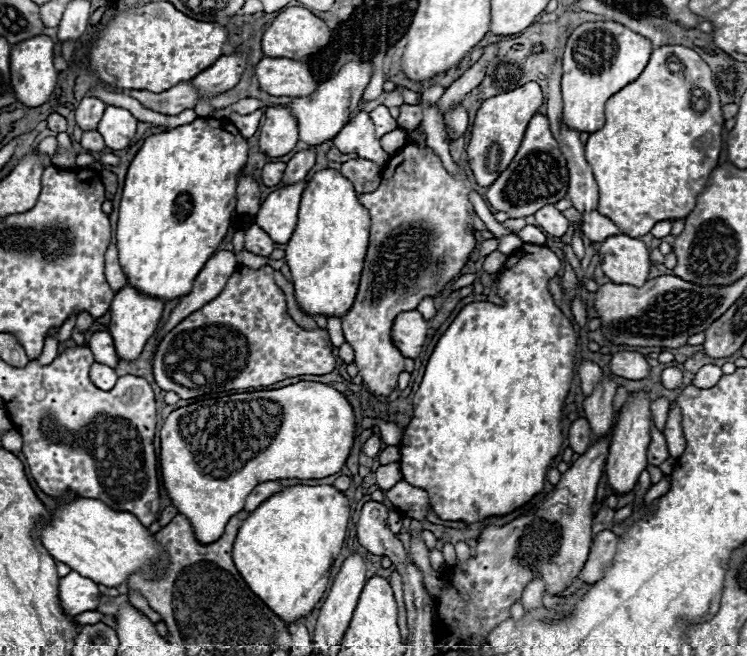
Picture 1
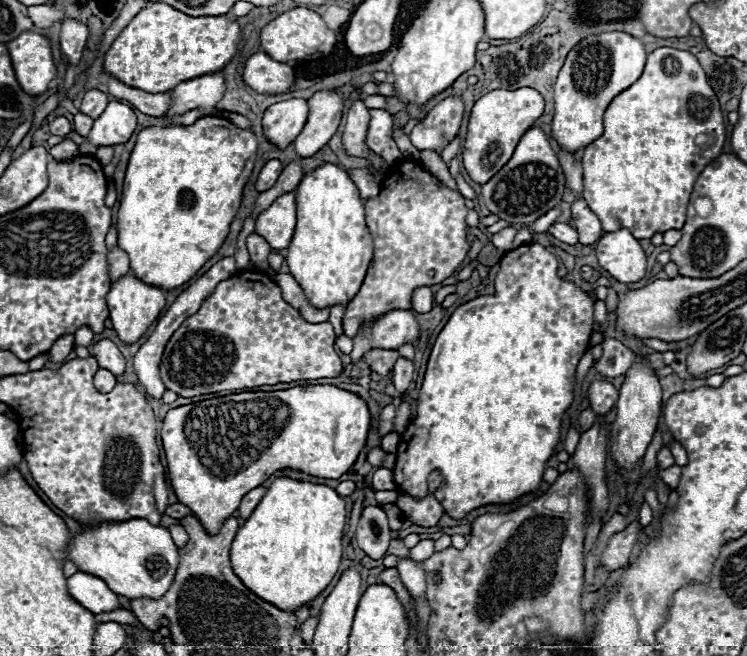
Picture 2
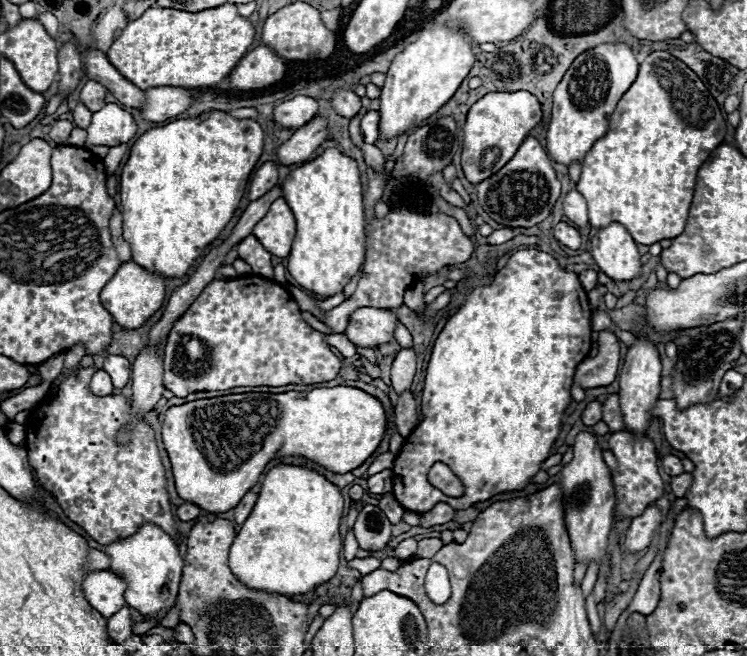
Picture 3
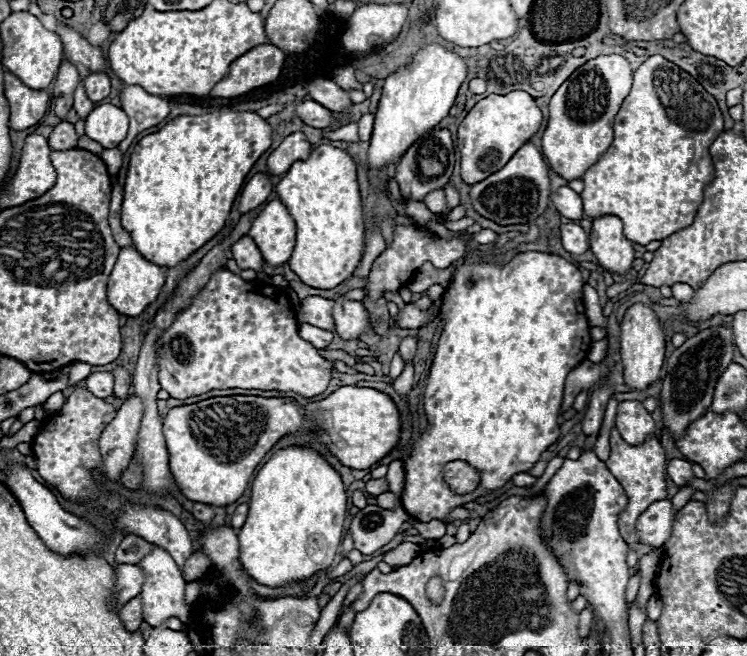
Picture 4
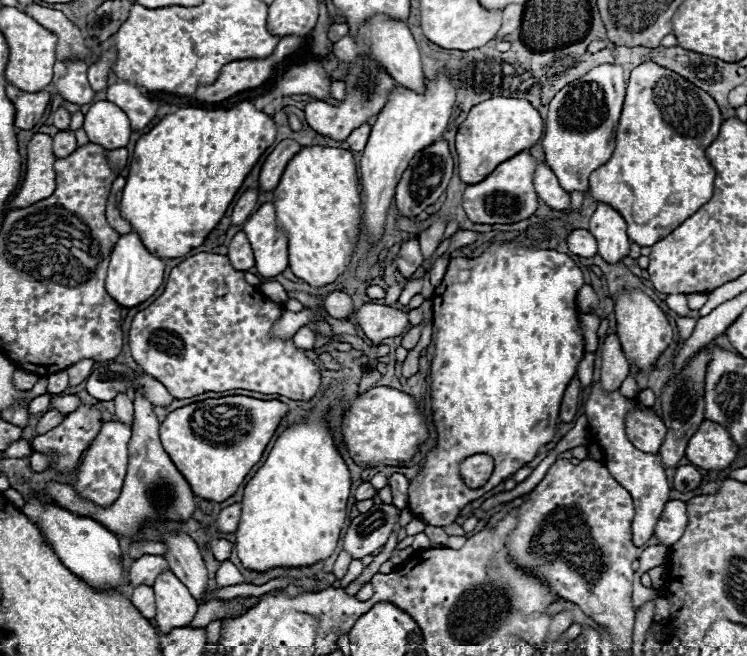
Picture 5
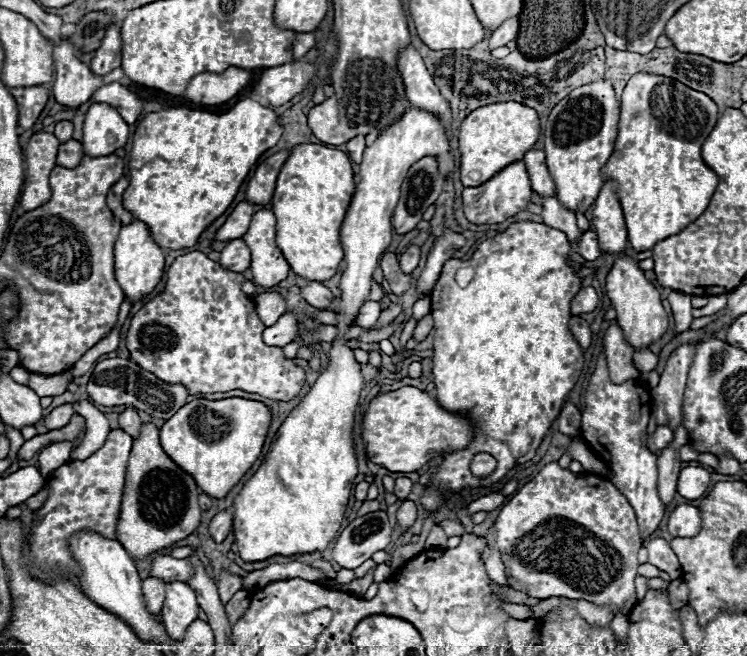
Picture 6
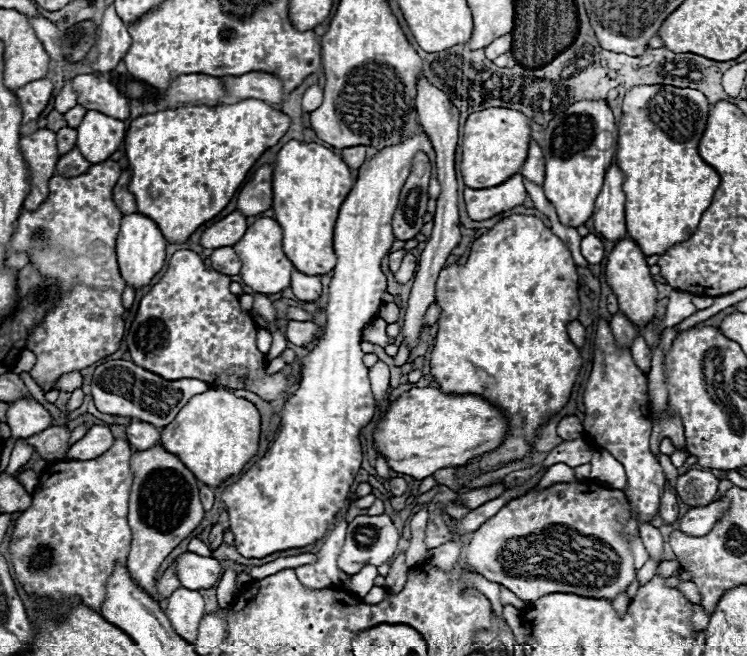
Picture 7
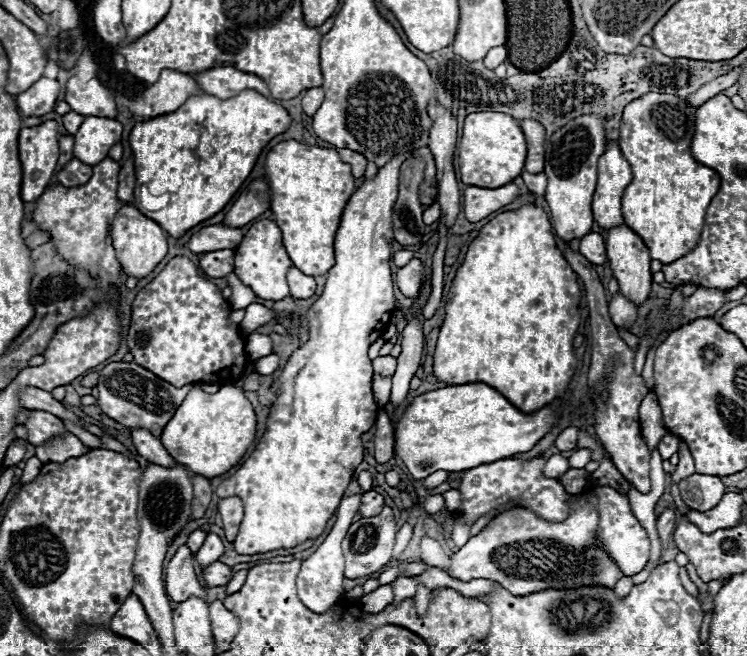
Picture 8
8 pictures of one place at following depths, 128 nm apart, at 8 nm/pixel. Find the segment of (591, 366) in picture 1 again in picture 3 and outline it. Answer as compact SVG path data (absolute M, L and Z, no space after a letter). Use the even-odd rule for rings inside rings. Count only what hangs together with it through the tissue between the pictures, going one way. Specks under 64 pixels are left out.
M610 394L602 402L602 420L610 426L612 432L624 432L624 422L620 414L620 404L618 404L618 394Z

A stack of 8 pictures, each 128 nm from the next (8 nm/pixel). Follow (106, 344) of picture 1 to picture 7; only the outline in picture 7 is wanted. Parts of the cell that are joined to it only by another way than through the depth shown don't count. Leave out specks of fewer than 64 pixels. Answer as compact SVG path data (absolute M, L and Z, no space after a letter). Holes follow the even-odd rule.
M132 420L128 426L126 426L126 436L128 436L128 442L132 444L134 450L148 450L156 438L156 430L152 424L146 424L146 422L138 422L138 420Z

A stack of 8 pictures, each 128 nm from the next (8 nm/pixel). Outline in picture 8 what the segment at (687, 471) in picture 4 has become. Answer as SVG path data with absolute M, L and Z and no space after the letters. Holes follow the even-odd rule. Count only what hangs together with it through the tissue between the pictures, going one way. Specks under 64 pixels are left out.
M690 474L678 484L678 488L682 500L700 512L714 508L720 502L720 496L724 496L722 480L710 474Z

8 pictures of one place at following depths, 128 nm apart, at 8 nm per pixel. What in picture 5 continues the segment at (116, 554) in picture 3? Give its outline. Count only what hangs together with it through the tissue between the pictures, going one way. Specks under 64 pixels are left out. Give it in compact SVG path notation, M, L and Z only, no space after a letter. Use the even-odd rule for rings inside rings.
M164 570L156 578L152 590L156 602L154 622L160 632L170 632L172 628L180 628L192 622L198 610L198 602L170 570Z

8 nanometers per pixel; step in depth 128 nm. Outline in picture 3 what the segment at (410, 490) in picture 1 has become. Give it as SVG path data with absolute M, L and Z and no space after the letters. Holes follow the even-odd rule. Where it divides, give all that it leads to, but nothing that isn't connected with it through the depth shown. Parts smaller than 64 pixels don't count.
M436 504L432 510L428 512L422 512L418 514L420 516L420 526L424 528L430 528L430 526L436 526L436 524L446 524L454 518L454 510L448 506L448 504Z

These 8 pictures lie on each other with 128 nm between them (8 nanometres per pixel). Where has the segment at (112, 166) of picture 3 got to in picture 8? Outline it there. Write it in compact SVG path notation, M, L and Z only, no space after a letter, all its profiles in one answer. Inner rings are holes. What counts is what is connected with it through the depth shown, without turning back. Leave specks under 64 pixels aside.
M72 76L66 86L66 102L74 112L82 116L104 116L104 118L118 116L118 108L110 90L98 78L80 84L80 80Z

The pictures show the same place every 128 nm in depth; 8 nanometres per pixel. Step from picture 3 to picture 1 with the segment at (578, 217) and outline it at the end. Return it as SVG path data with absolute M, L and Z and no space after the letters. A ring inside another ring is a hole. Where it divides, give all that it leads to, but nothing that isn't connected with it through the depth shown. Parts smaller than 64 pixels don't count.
M584 212L582 214L582 232L592 242L604 242L608 236L620 234L620 228L602 216L600 212Z

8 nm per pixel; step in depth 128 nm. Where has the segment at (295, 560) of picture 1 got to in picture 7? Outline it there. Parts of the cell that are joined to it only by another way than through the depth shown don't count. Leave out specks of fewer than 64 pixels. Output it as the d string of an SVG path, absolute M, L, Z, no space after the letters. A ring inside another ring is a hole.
M418 128L414 136L402 140L400 144L378 150L358 168L358 180L340 208L334 230L334 250L338 254L338 264L330 282L324 334L320 336L314 350L306 358L302 358L300 388L286 400L280 428L264 458L258 460L236 484L228 486L222 494L222 500L230 514L234 546L244 558L264 558L274 552L308 546L324 538L328 526L342 510L350 486L354 484L362 462L362 446L358 434L374 416L374 396L370 390L368 368L362 364L364 352L360 350L362 328L374 320L382 306L382 294L386 292L386 274L380 270L380 266L382 258L390 252L390 246L394 242L390 220L396 210L400 188L404 186L404 180L410 174L412 160L418 152L428 154L430 160L436 158L432 142L422 128Z

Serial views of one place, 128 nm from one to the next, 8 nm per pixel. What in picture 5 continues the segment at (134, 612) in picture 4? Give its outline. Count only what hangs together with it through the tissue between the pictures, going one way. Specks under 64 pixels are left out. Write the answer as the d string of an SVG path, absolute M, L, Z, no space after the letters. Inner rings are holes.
M140 586L140 588L134 588L130 592L130 600L132 604L138 608L138 612L146 618L146 620L152 620L154 614L156 614L156 606L154 606L154 592L150 586Z

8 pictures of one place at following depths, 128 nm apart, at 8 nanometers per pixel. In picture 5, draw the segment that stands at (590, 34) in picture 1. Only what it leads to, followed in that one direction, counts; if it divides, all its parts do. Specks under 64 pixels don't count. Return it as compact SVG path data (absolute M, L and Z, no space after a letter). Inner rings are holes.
M598 64L578 80L564 86L550 102L542 148L546 164L568 192L588 190L588 176L614 152L616 124L626 96L624 70L618 64Z

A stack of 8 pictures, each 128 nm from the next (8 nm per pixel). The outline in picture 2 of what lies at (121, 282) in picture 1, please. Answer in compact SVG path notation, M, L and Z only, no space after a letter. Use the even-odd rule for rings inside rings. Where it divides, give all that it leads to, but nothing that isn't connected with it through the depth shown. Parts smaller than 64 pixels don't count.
M110 228L108 236L106 236L106 248L108 248L108 276L112 282L116 282L122 276L126 276L130 270L126 252L122 252L116 244L116 228Z

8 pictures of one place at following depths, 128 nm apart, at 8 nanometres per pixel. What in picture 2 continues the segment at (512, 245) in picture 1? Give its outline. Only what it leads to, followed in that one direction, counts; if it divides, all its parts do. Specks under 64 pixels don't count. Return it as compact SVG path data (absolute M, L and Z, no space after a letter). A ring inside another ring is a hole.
M504 228L504 230L500 230L492 236L492 244L494 244L494 248L498 248L502 252L508 252L508 250L512 250L514 236L516 236L514 228Z

